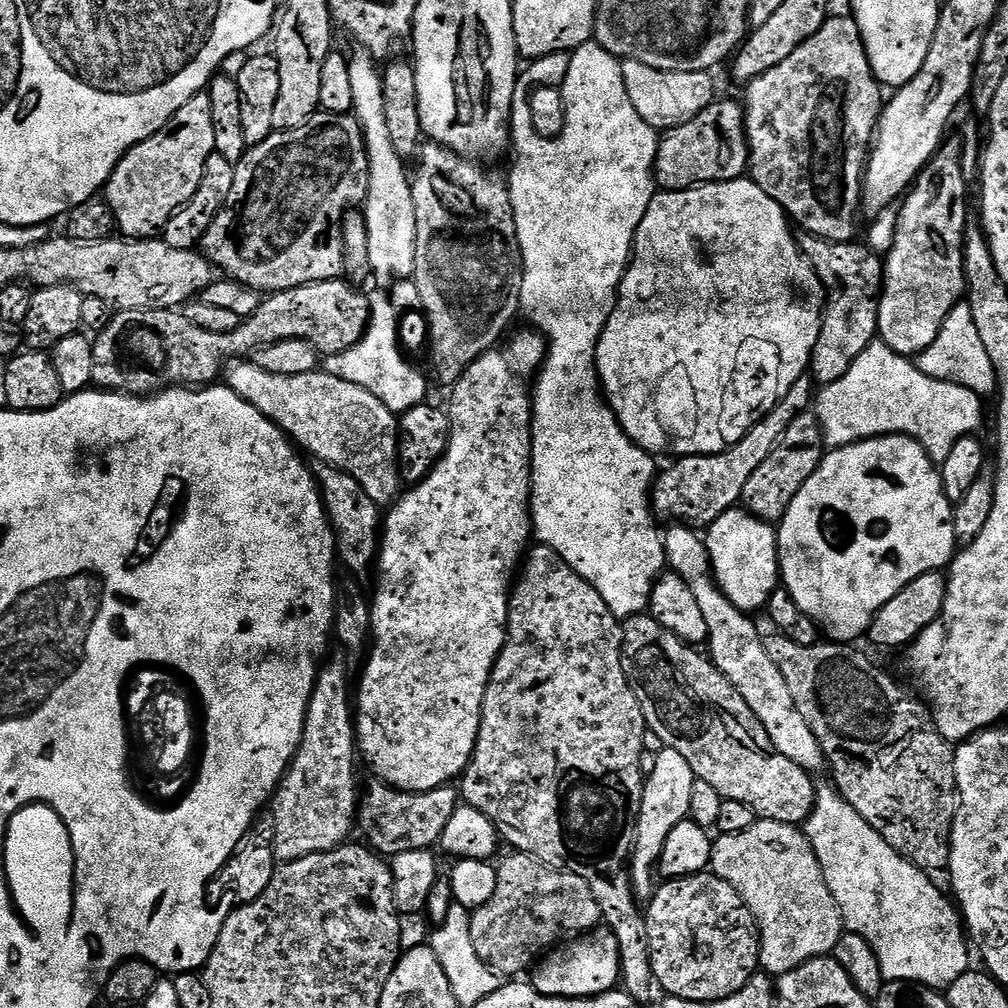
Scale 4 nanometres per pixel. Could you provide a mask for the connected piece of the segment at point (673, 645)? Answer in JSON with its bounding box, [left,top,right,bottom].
[622,614,817,825]

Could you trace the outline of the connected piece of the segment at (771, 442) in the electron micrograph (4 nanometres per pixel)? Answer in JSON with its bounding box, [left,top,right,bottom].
[650,374,814,526]

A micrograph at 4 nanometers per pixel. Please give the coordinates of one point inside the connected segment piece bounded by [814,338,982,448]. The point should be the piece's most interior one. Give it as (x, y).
(855, 408)

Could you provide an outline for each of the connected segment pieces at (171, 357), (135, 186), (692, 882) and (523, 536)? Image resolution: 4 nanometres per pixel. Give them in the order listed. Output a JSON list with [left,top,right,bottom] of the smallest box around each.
[[92,279,372,396],[106,94,215,240],[646,870,760,1002],[354,331,548,792]]

